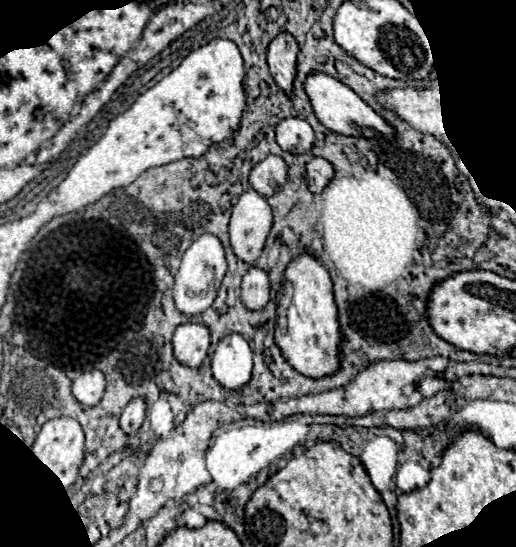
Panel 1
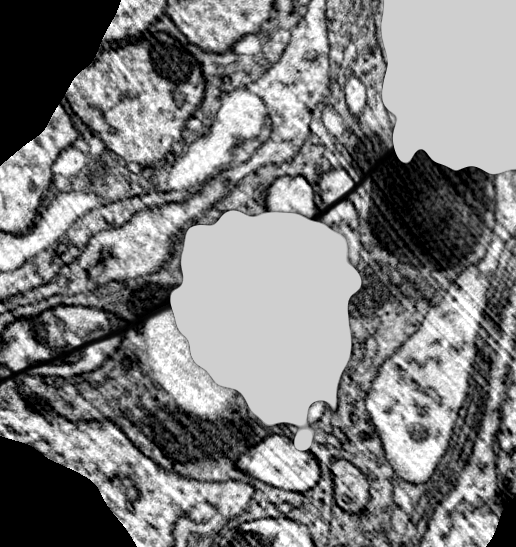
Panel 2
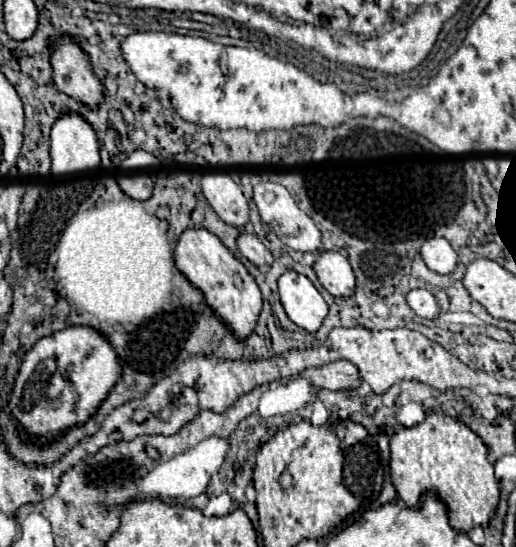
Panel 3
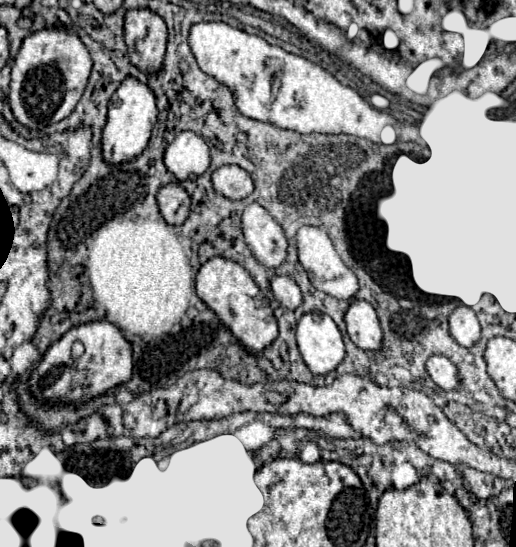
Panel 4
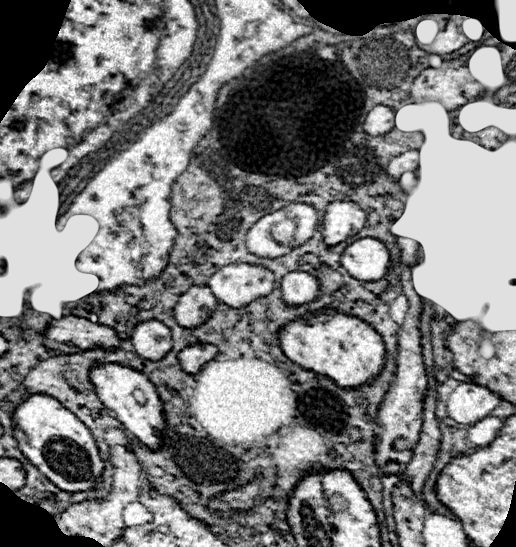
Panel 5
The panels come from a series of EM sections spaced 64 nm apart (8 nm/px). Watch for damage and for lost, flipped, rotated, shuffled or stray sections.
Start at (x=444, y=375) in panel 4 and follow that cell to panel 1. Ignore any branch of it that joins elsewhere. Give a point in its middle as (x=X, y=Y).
(x=130, y=422)

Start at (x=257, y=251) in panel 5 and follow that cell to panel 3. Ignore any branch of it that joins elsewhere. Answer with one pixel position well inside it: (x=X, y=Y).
(x=275, y=207)

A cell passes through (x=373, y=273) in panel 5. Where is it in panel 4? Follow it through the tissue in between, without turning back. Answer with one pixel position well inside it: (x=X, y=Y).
(x=320, y=342)

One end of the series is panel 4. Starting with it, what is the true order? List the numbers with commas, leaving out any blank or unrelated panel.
4, 3, 2, 1, 5

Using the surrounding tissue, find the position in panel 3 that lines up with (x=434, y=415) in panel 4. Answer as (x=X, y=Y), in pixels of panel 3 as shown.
(x=431, y=346)

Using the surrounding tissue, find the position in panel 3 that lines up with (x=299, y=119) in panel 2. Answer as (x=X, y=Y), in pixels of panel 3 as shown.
(x=368, y=339)

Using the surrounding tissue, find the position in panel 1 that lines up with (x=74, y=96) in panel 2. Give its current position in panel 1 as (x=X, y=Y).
(x=383, y=534)

